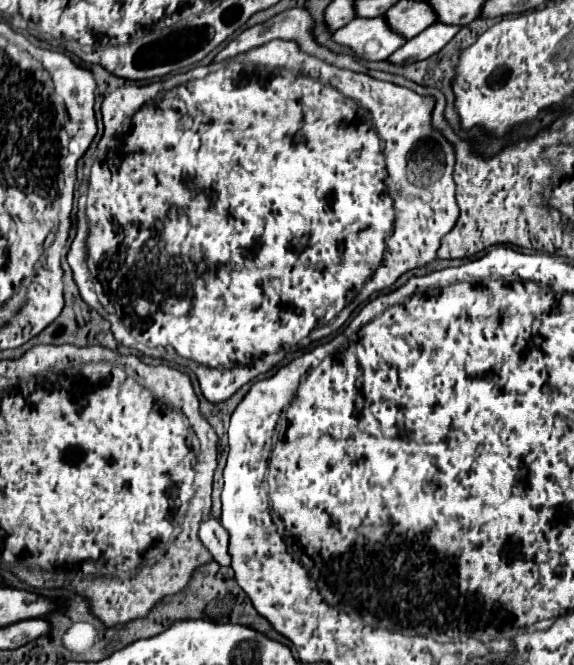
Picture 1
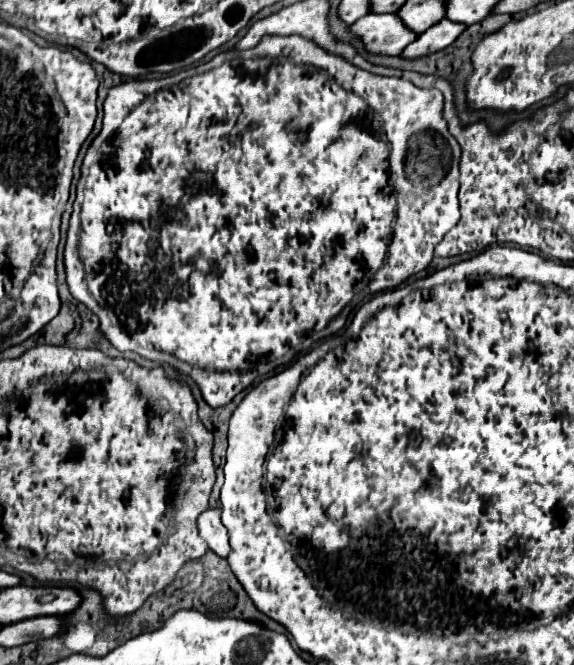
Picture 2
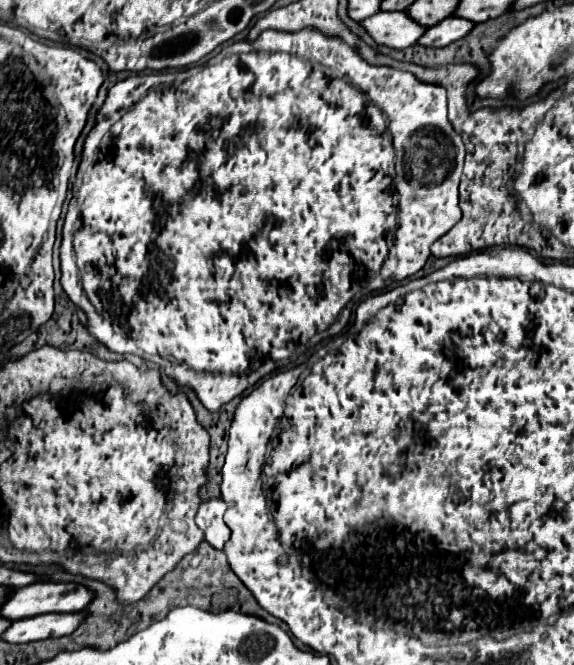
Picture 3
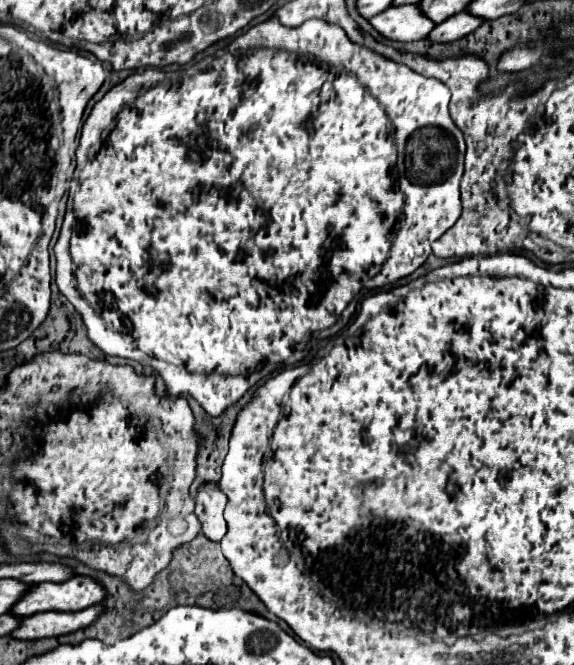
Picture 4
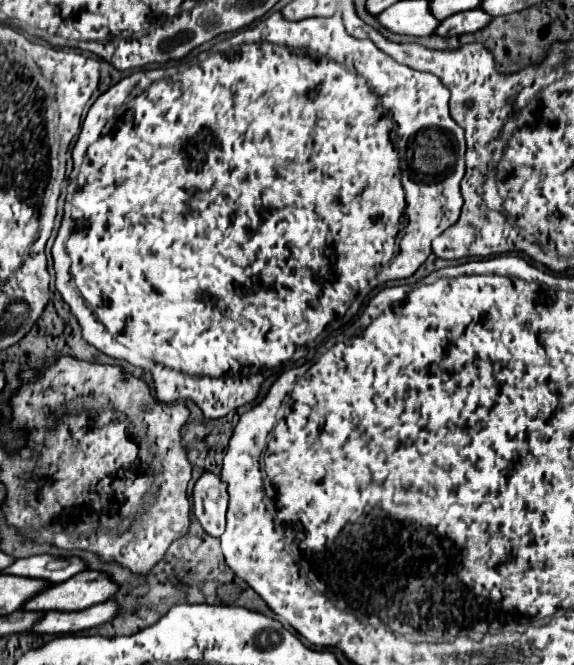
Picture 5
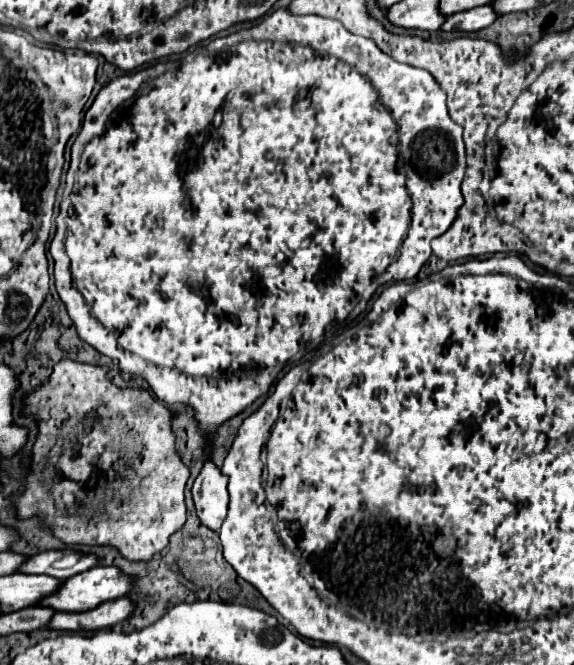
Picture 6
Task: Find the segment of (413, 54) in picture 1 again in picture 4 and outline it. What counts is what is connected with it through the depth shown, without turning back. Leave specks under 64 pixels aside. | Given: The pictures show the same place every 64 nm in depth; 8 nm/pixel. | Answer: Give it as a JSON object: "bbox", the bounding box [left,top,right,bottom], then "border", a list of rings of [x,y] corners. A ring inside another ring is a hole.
{"bbox":[428,12,484,42],"border":[[[460,12],[456,16],[450,16],[448,20],[436,24],[428,38],[434,42],[454,42],[454,40],[464,38],[466,34],[474,32],[482,22],[484,20],[480,20],[480,16],[472,16],[470,12]]]}

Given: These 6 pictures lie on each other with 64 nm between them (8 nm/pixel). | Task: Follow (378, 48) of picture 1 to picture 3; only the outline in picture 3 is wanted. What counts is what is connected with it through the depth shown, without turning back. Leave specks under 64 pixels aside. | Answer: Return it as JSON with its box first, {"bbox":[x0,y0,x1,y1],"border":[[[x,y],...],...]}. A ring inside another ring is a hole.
{"bbox":[362,12,428,48],"border":[[[376,12],[374,16],[362,20],[364,28],[372,34],[376,44],[386,44],[392,48],[408,48],[420,40],[428,30],[416,24],[406,12]]]}

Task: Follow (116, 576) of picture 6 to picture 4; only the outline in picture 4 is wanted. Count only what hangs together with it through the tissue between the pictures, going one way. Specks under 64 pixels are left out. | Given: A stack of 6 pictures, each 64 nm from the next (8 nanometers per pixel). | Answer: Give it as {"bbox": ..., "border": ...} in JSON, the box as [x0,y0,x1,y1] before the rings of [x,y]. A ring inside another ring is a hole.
{"bbox":[12,576,104,618],"border":[[[72,576],[70,580],[60,584],[54,582],[36,584],[32,592],[24,594],[24,598],[18,600],[12,612],[24,618],[48,610],[76,612],[100,604],[100,600],[104,600],[102,584],[98,584],[90,576]]]}

